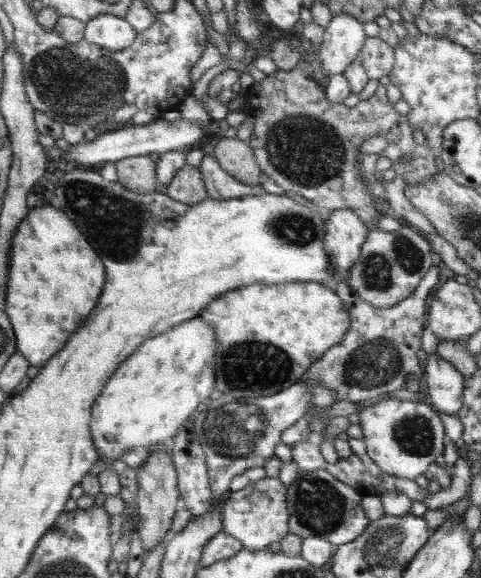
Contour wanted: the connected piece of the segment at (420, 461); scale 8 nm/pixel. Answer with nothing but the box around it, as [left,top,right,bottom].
[356,398,444,480]

